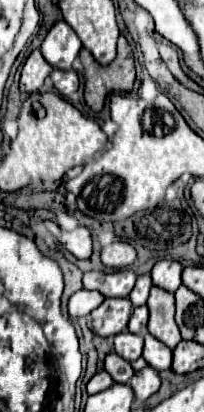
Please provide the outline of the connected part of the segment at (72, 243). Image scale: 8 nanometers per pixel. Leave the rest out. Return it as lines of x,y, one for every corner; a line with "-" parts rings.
44,221
46,229
70,251
76,259
88,259
92,253
92,237
86,227
76,227
74,231
60,231
54,221

